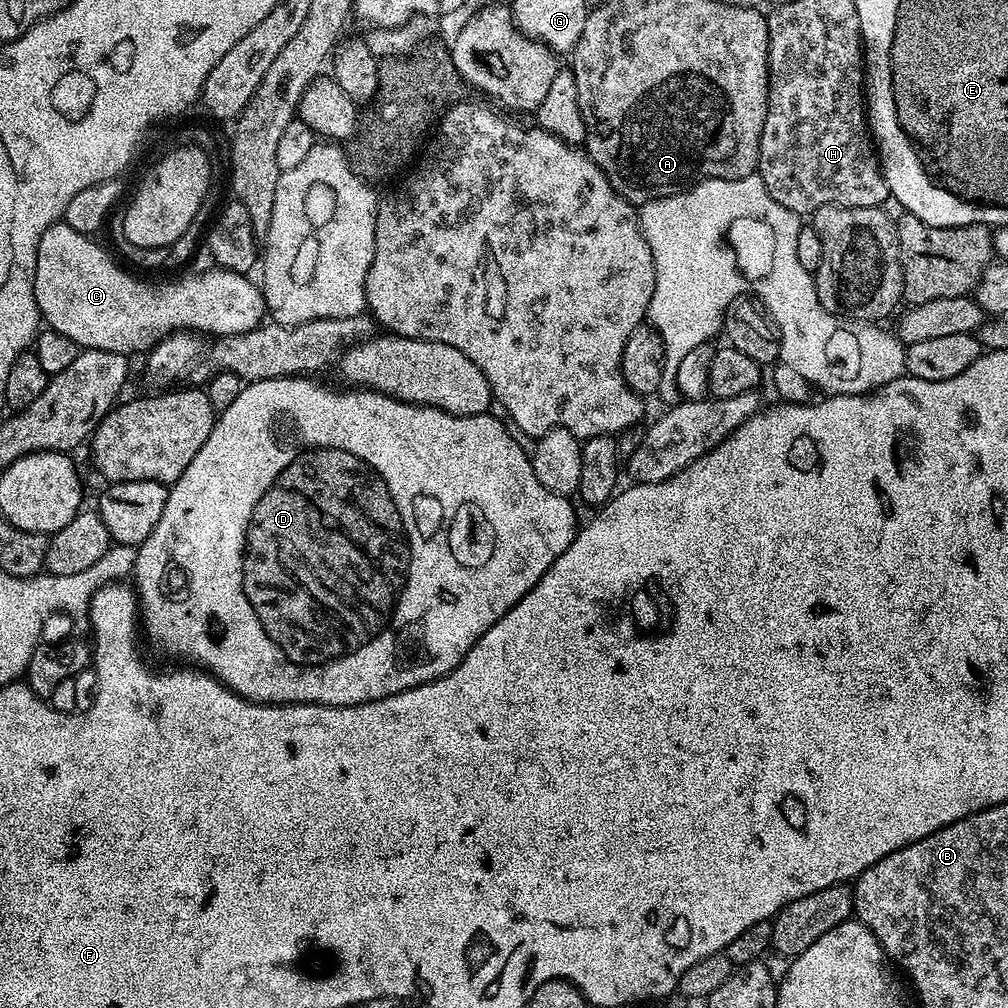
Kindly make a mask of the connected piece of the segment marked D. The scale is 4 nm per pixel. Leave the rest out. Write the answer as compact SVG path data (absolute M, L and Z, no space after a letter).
M283 376L283 377L282 377L282 378L270 378L270 379L269 379L269 380L253 380L253 381L251 381L251 382L248 382L248 383L245 383L245 385L244 385L244 389L243 389L243 390L242 390L242 394L238 394L238 398L237 398L237 400L235 400L235 402L233 402L233 404L232 404L232 405L230 405L230 406L226 406L226 410L225 410L225 411L224 411L224 412L222 412L222 413L219 413L219 415L217 415L217 418L216 418L216 425L214 425L214 427L213 427L213 428L212 428L212 429L211 429L211 430L210 430L210 438L206 438L206 442L202 442L202 450L198 450L198 454L194 454L194 462L190 462L190 466L186 466L186 470L185 470L185 471L184 471L184 473L183 473L183 474L182 474L182 478L178 478L178 479L177 479L177 480L176 480L176 483L175 483L175 484L173 484L173 485L171 485L171 487L169 487L169 489L168 489L168 497L167 497L167 498L166 498L166 510L162 510L162 518L158 518L158 526L154 526L154 530L153 530L153 531L152 531L152 533L151 533L151 534L150 534L150 538L146 538L146 539L145 539L145 540L143 540L143 541L142 541L142 543L140 543L140 545L138 545L138 547L137 547L137 549L136 549L136 571L135 571L135 573L134 573L134 581L135 581L135 580L136 580L136 584L135 584L135 583L134 583L134 591L135 591L135 593L136 593L136 595L137 595L137 597L138 597L138 616L139 616L139 619L140 619L140 620L141 620L141 621L142 621L142 632L143 632L143 635L144 635L144 636L145 636L145 637L146 637L146 640L147 640L147 643L148 643L148 640L149 640L149 642L150 642L150 643L152 643L152 644L153 644L153 646L154 646L154 647L156 647L156 648L161 648L161 650L162 650L162 651L164 651L164 652L165 652L165 654L166 654L166 655L168 655L168 656L177 656L177 658L178 658L178 659L180 659L180 660L177 660L177 661L180 661L180 662L187 662L187 663L188 663L188 664L189 664L189 665L192 665L192 666L195 666L195 667L197 667L197 668L199 668L199 669L201 669L201 670L203 670L203 671L206 671L206 672L208 672L208 673L210 673L210 674L211 674L211 675L212 675L212 676L215 676L215 677L216 677L216 679L217 679L217 680L219 680L219 681L220 681L220 683L221 683L221 684L224 684L224 685L225 685L225 686L226 686L226 687L227 687L227 688L229 688L229 689L230 689L230 691L231 691L231 692L237 692L237 694L238 694L238 695L239 695L239 696L240 696L240 697L242 697L242 699L243 699L243 700L250 700L250 701L252 701L252 703L254 703L254 704L321 704L321 705L322 705L322 706L342 706L342 707L343 707L343 708L345 708L345 707L346 707L346 706L354 706L354 705L355 705L355 704L365 704L365 703L366 703L366 702L370 702L370 701L371 701L371 700L381 700L381 699L382 699L382 698L390 698L390 694L402 694L402 690L410 690L410 689L411 689L411 688L413 688L413 687L414 687L414 686L422 686L422 685L423 685L423 684L425 684L425 683L426 683L426 682L434 682L434 681L435 681L435 680L437 680L437 679L438 679L438 678L442 678L442 677L443 677L443 676L445 676L445 675L446 675L446 674L450 674L450 673L451 673L451 672L453 672L453 670L455 670L455 669L456 669L456 667L457 667L457 666L458 666L458 665L459 665L459 664L460 664L460 663L461 663L461 662L462 662L462 658L463 658L463 657L464 657L464 656L465 656L465 654L467 654L467 653L468 653L468 651L469 651L469 650L471 650L471 648L472 648L472 647L474 647L474 645L476 645L476 640L477 640L477 639L478 639L478 638L482 638L482 634L483 634L483 633L484 633L484 632L485 632L485 631L486 631L486 630L490 630L490 626L494 626L494 622L498 622L498 618L502 618L502 617L503 617L503 616L504 616L504 615L505 615L505 614L506 614L506 613L508 613L508 612L509 612L509 610L510 610L510 609L511 609L511 608L513 608L513 606L514 606L514 605L515 605L515 604L516 604L516 603L517 603L517 602L519 602L519 601L520 601L520 599L521 599L521 598L522 598L522 597L524 597L524 596L525 596L525 594L527 594L527 593L528 593L528 592L529 592L529 590L531 590L531 589L532 589L532 588L533 588L533 587L534 587L534 586L535 586L535 585L536 585L536 584L537 584L537 582L538 582L538 581L539 581L539 580L540 580L540 579L541 579L541 578L542 578L542 574L546 574L546 570L550 570L550 566L554 566L554 562L555 562L555 561L556 561L556 559L558 559L558 558L559 558L559 557L560 557L560 556L561 556L561 555L562 555L562 554L563 554L563 552L564 552L564 551L566 551L566 549L567 549L567 548L568 548L568 547L569 547L569 546L570 546L570 542L571 542L571 541L572 541L572 540L573 540L573 539L574 539L574 538L575 538L575 536L576 536L576 533L577 533L577 531L578 531L578 517L577 517L577 515L576 515L576 509L575 509L575 507L574 507L574 504L573 504L573 501L572 501L572 500L571 500L571 499L569 499L569 497L567 497L567 496L559 496L559 495L558 495L558 494L554 494L554 493L553 493L553 492L548 492L548 491L547 491L547 490L546 490L546 486L542 486L542 482L538 482L538 478L537 478L537 477L536 477L536 475L535 475L535 474L534 474L534 466L533 466L533 465L532 465L532 457L531 457L531 455L529 455L529 453L528 453L528 452L527 452L527 451L526 451L526 449L525 449L525 448L523 448L523 447L522 447L522 446L518 446L518 442L517 442L517 441L516 441L516 437L515 437L515 435L513 435L513 433L512 433L512 432L511 432L511 431L510 431L510 432L509 432L509 433L508 433L508 428L509 428L509 425L508 425L508 424L507 424L507 423L505 423L505 421L504 421L504 420L503 420L503 419L501 419L501 420L502 420L502 421L500 421L500 420L495 420L495 418L494 418L494 417L492 417L492 414L485 414L485 415L482 415L482 416L452 416L452 415L451 415L451 414L449 414L449 412L443 412L443 411L442 411L442 410L438 410L438 409L437 409L437 408L431 408L431 407L430 407L430 406L426 406L426 405L425 405L425 404L407 404L407 403L406 403L406 402L405 402L405 401L404 401L404 400L396 400L396 399L394 399L394 397L392 397L392 396L388 396L388 395L386 395L386 393L385 393L385 392L374 392L374 391L371 391L371 390L344 390L344 391L348 391L348 392L335 392L335 390L334 390L334 389L332 389L332 388L327 388L327 386L326 386L326 385L324 385L324 384L315 384L315 382L314 382L314 381L312 381L312 380L315 380L315 379L312 379L312 378L309 378L309 377L308 377L308 376Z

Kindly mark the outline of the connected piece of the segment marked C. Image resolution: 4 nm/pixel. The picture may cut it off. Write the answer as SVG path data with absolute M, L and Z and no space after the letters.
M51 224L46 234L40 236L34 270L34 298L38 302L41 321L47 327L58 330L58 334L66 334L66 338L79 344L81 349L144 354L173 332L213 332L213 337L219 338L259 328L265 319L266 309L261 285L257 281L255 284L254 281L248 280L252 278L245 273L212 266L209 267L209 272L200 272L197 276L184 276L173 284L151 288L150 285L135 280L130 273L123 272L92 240L95 239L91 235L76 232L69 224Z

